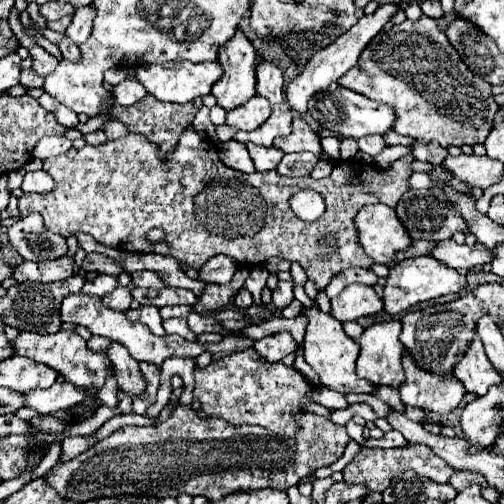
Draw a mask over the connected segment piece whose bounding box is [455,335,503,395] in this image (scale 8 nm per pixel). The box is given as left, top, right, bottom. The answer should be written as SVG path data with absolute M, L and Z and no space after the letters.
M475 335L469 349L461 357L461 361L455 367L455 377L463 383L463 387L469 393L485 395L491 385L499 385L503 379L501 375L491 367L491 361L487 359L483 351L481 339Z

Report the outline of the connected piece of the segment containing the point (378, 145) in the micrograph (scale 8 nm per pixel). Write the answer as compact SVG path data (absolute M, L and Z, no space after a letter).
M368 135L357 140L358 148L360 151L374 157L380 153L386 146L385 141L380 135Z

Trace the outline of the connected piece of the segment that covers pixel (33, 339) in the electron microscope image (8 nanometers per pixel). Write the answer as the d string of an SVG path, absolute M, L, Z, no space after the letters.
M23 331L13 341L13 349L15 349L15 353L19 353L23 357L29 357L33 361L39 361L43 365L49 365L49 367L57 369L67 381L71 381L77 387L85 385L85 387L101 389L107 375L113 373L111 361L107 359L107 355L89 351L87 343L75 331L59 331L59 333L53 333L53 335L37 335L37 333Z

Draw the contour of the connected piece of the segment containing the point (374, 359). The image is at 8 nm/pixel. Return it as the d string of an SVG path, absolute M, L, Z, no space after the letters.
M385 321L367 327L357 343L361 345L357 359L357 375L375 385L389 385L399 389L405 381L401 359L405 355L399 343L401 323Z

